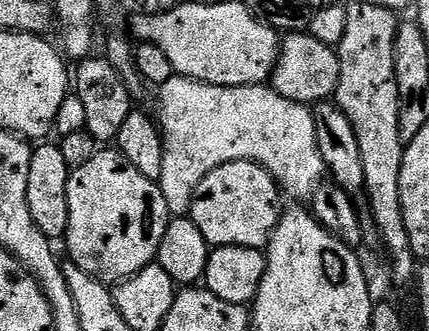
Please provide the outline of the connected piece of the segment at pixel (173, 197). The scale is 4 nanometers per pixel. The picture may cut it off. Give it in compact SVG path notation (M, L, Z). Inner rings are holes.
M175 74L166 83L159 85L158 92L160 92L158 127L164 142L164 157L158 187L160 193L164 195L169 213L187 213L190 208L190 197L202 182L202 178L218 166L235 160L249 160L252 164L259 164L272 175L272 179L287 195L289 192L292 196L304 196L311 184L325 179L326 165L324 159L320 157L320 151L316 149L311 107L290 102L264 84L223 88L213 84L199 84L197 80Z

